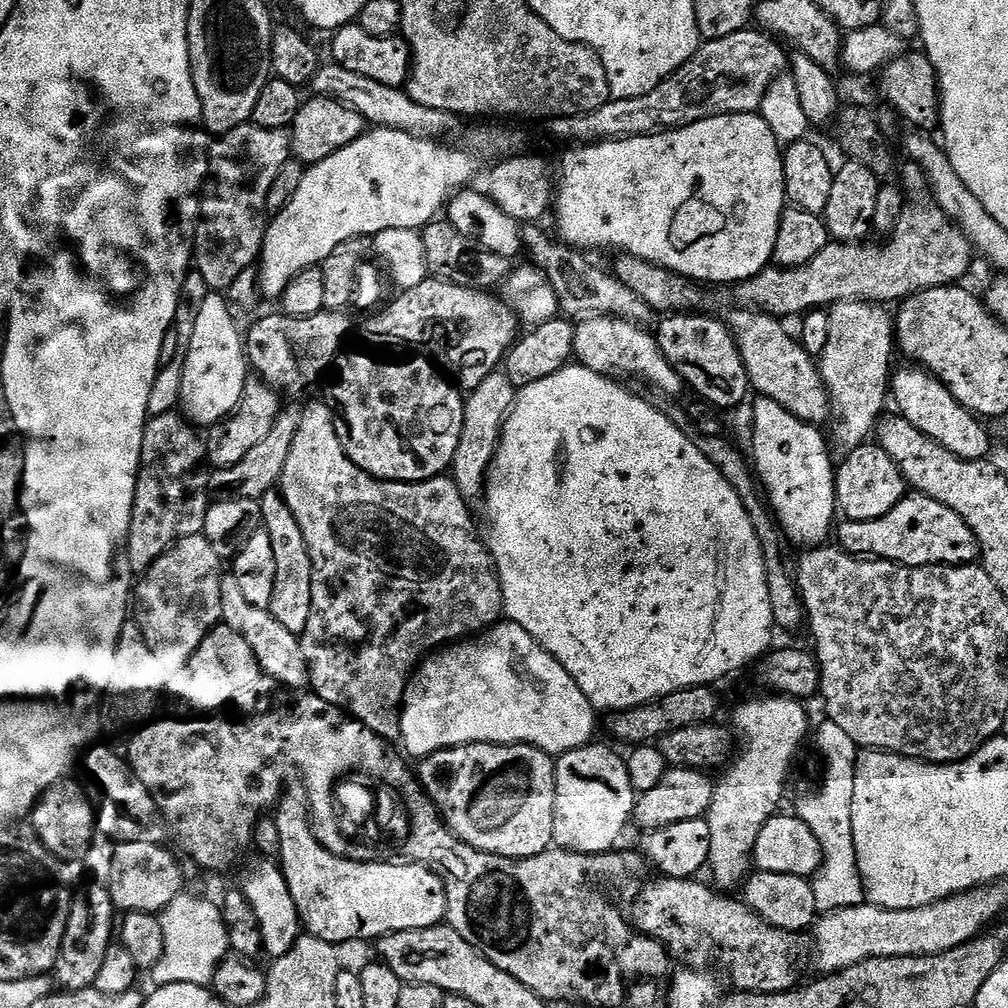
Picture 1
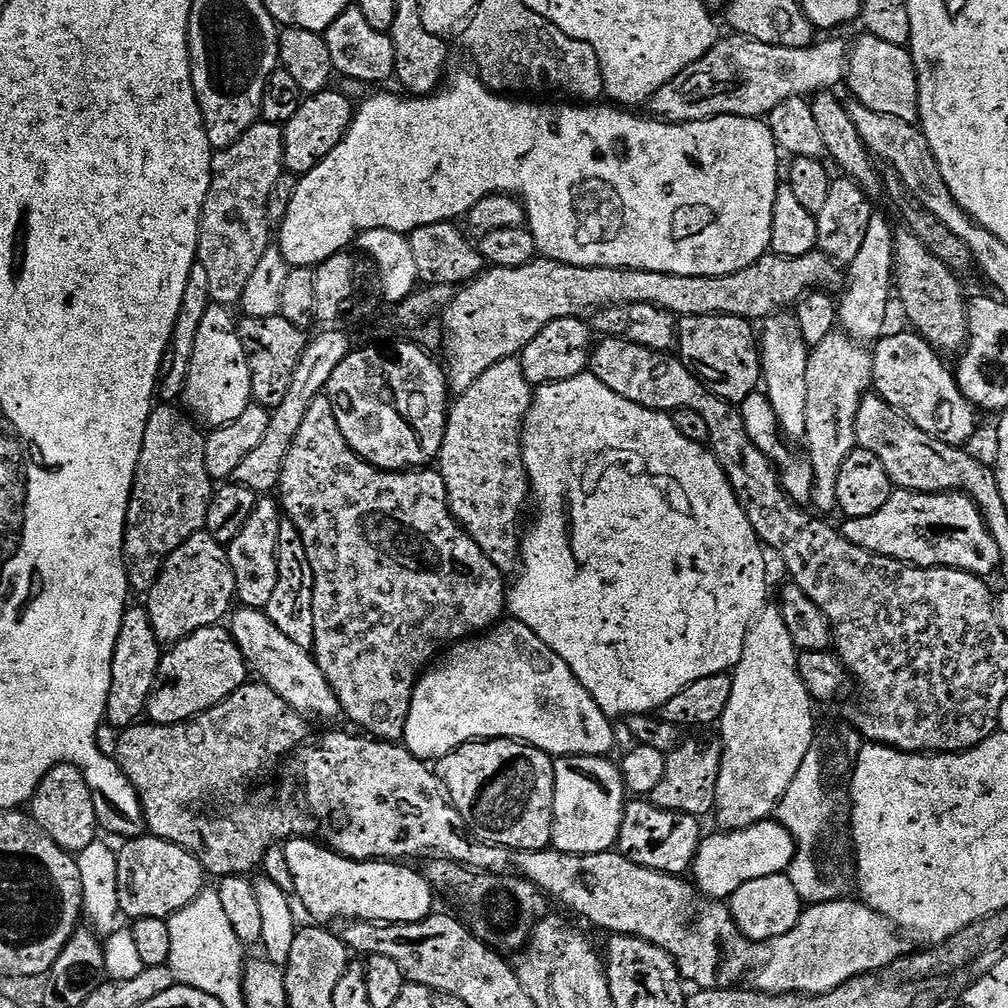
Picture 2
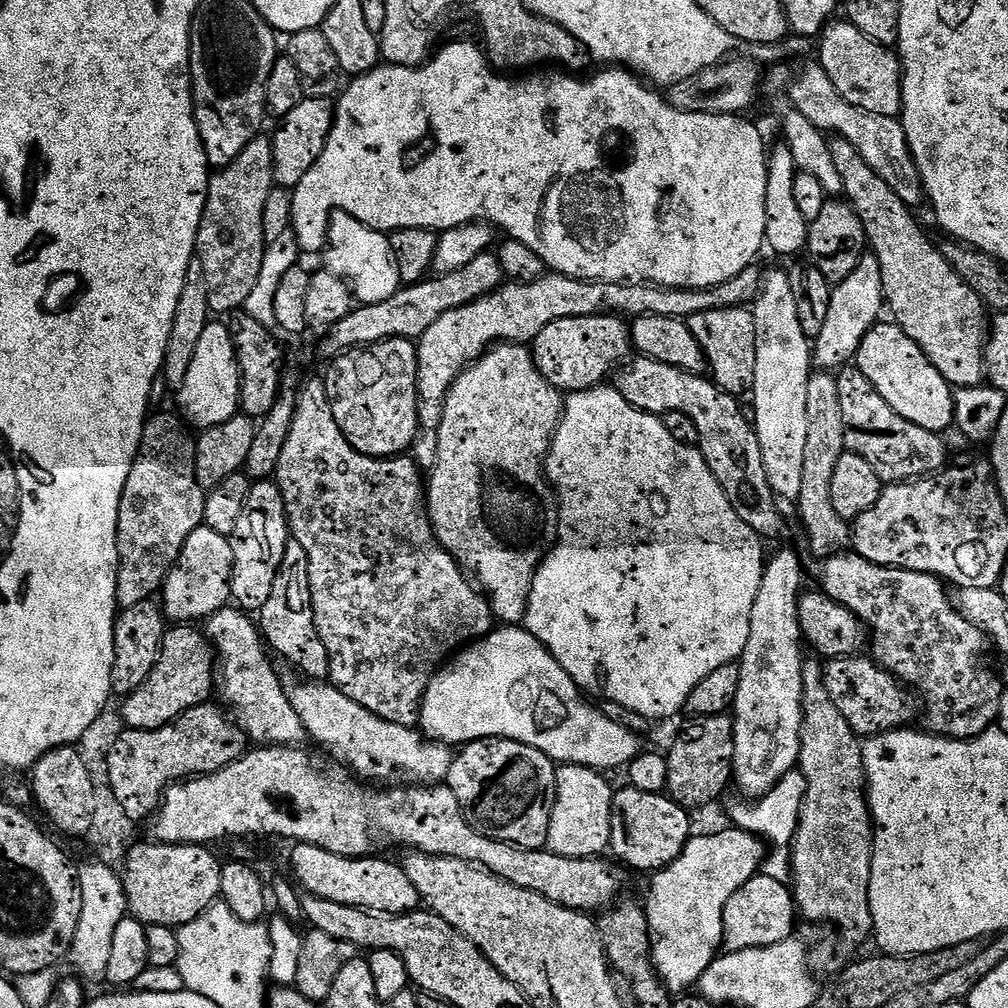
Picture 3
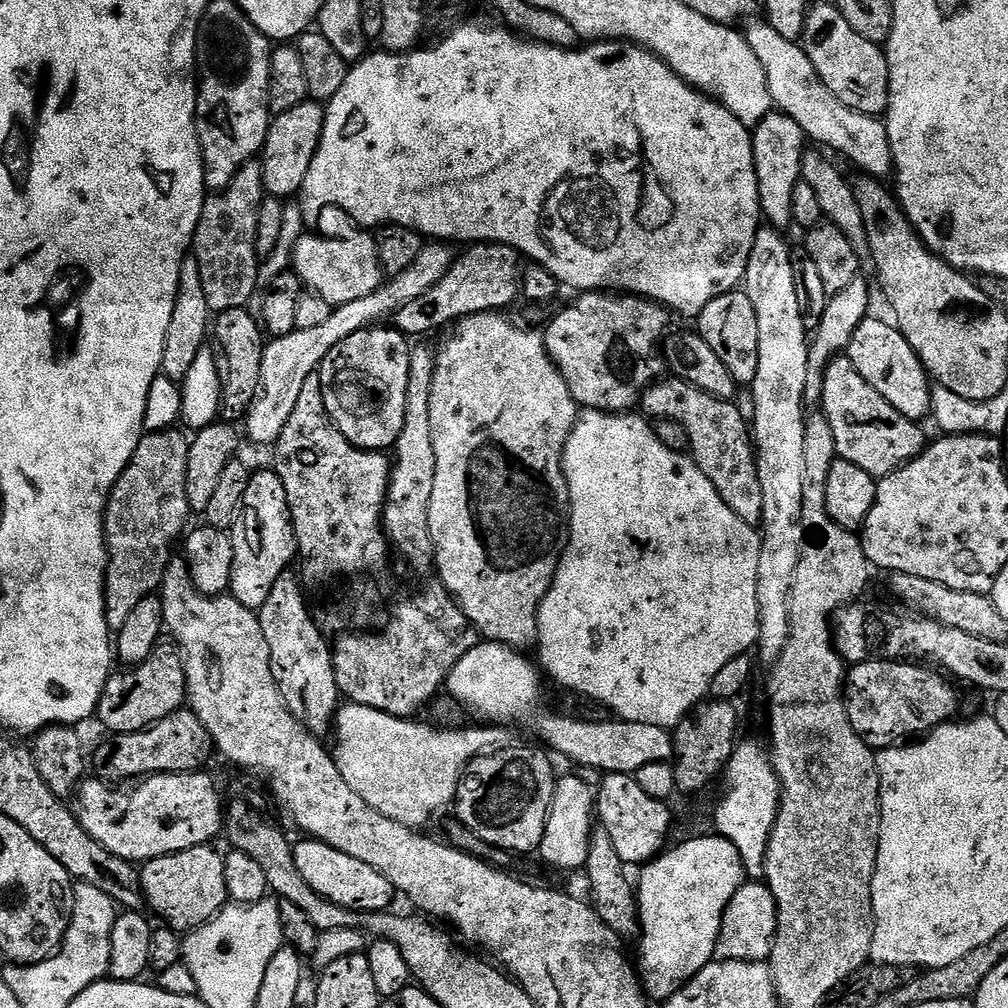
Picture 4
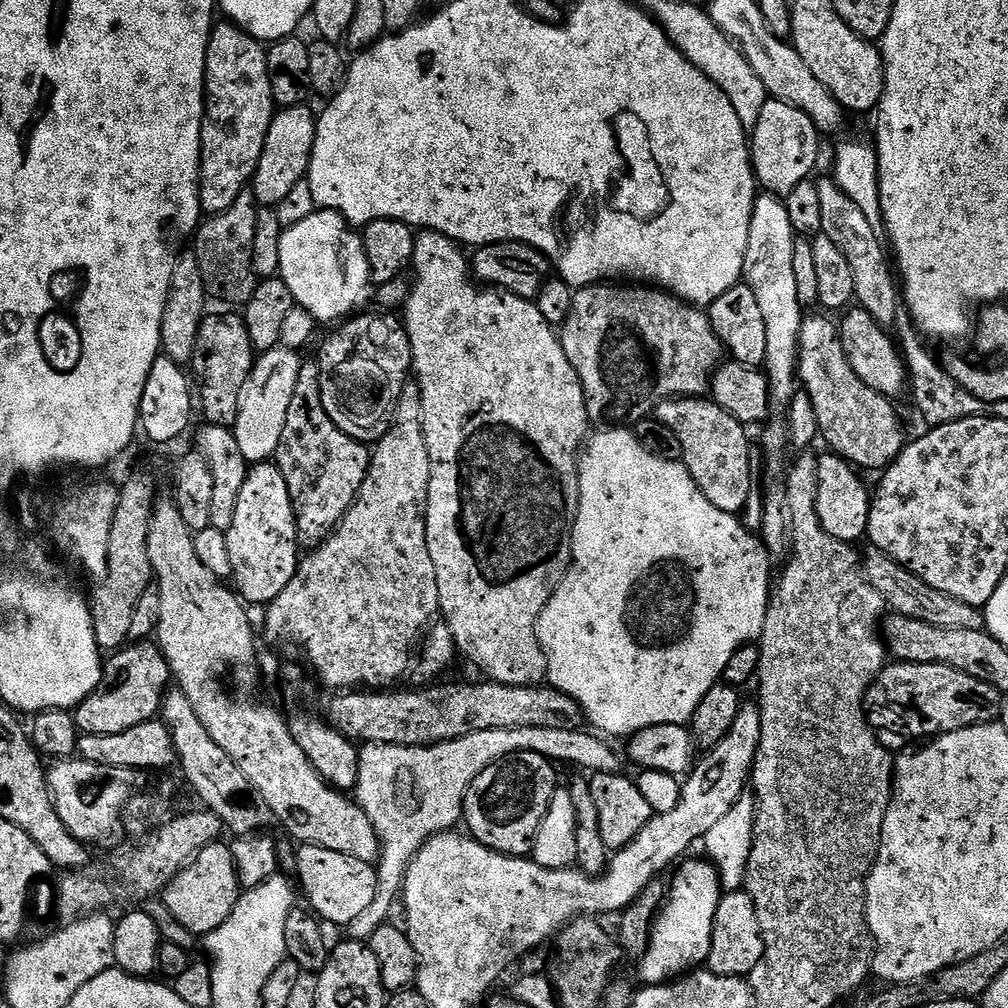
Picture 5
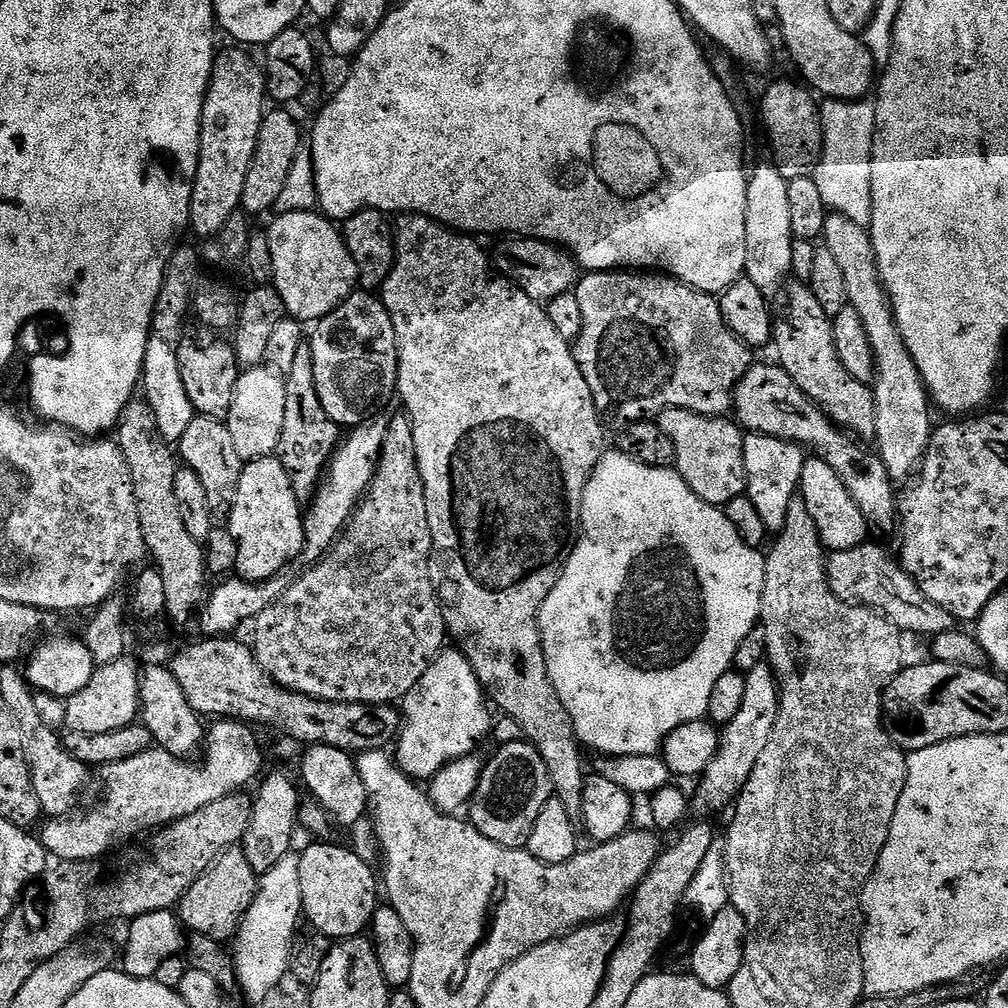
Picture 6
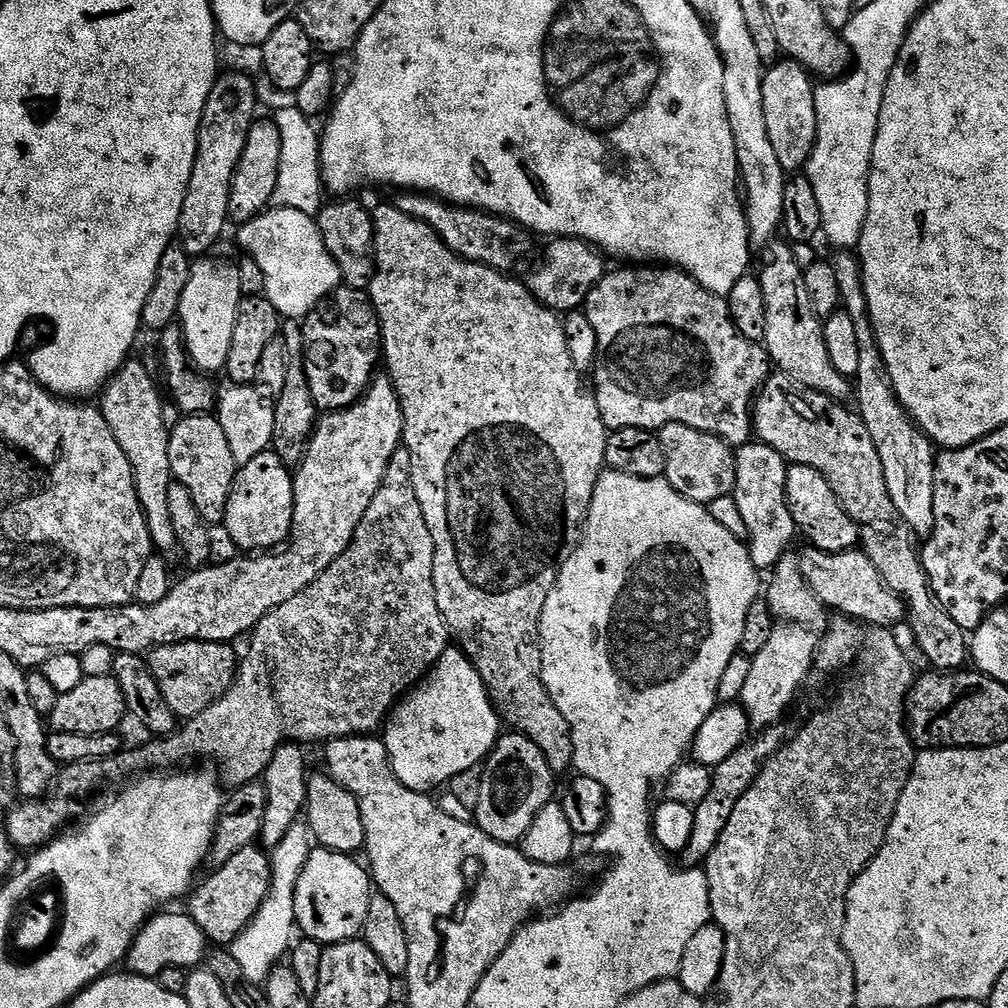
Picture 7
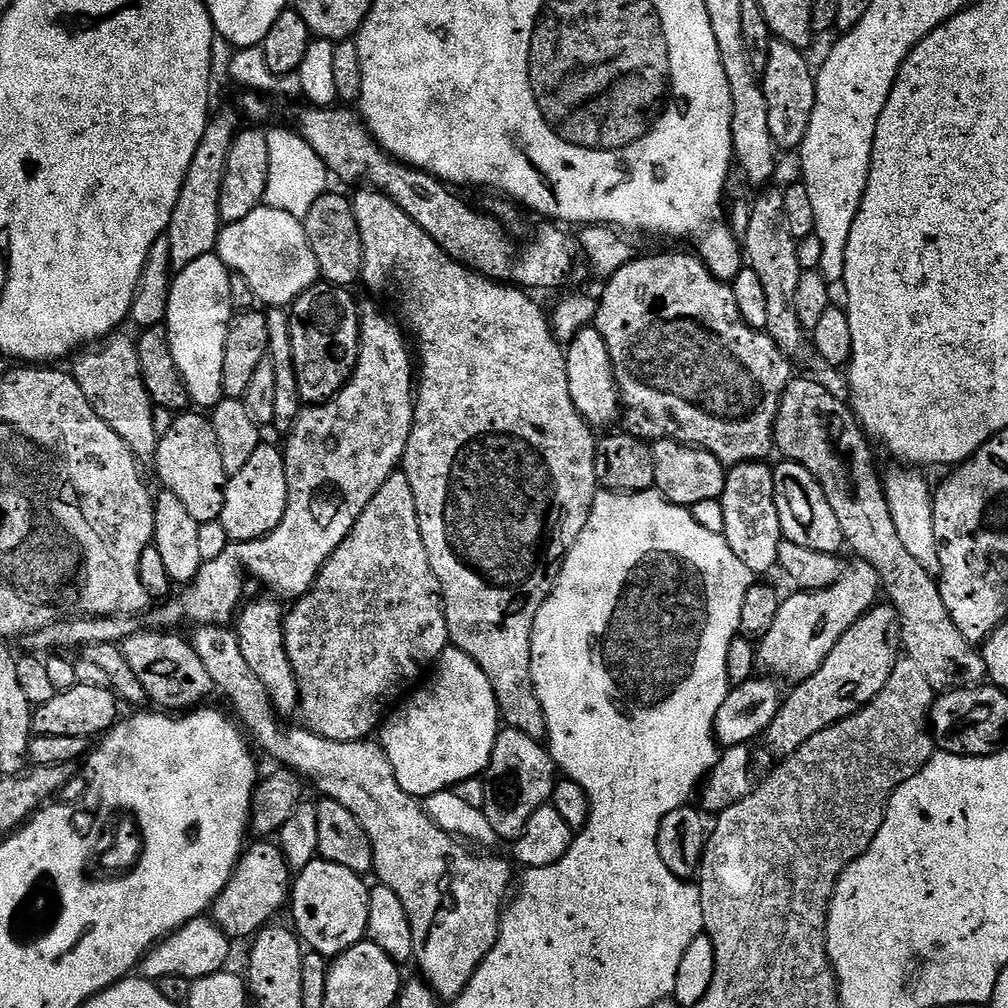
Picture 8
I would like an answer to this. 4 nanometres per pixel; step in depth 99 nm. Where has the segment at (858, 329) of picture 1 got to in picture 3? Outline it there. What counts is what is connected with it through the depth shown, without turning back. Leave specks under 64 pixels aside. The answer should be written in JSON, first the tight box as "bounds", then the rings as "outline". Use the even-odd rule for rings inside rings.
{"bounds":[798,370,850,554],"outline":[[[816,370],[808,377],[806,390],[806,459],[802,465],[802,494],[798,501],[800,520],[808,531],[808,540],[819,554],[835,554],[850,540],[849,521],[838,518],[834,502],[830,499],[830,482],[834,478],[834,466],[846,451],[842,406],[838,402],[837,377],[828,370]]]}

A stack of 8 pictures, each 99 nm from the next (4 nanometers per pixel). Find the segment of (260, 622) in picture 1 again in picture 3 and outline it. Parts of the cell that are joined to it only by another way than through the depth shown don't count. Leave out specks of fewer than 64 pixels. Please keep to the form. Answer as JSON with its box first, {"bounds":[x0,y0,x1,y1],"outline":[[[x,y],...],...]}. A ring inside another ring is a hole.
{"bounds":[284,679,454,786],"outline":[[[295,679],[285,683],[284,693],[290,706],[294,706],[298,718],[302,718],[305,733],[311,739],[313,736],[322,747],[328,748],[336,759],[333,761],[339,762],[361,781],[403,781],[408,786],[440,786],[447,781],[454,755],[449,745],[425,738],[416,728],[398,726],[370,714],[366,706],[350,702],[350,698],[346,698],[346,694],[342,694],[342,690],[330,682]]]}

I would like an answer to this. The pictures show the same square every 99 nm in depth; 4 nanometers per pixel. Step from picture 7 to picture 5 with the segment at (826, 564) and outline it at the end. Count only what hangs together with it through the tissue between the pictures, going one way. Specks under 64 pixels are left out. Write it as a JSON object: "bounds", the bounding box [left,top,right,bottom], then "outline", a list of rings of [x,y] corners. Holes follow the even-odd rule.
{"bounds":[862,551,984,630],"outline":[[[865,551],[862,556],[864,574],[874,586],[878,594],[882,594],[885,605],[895,615],[914,618],[918,622],[930,622],[930,626],[942,626],[950,630],[981,630],[984,628],[984,613],[979,608],[970,606],[950,594],[942,594],[942,590],[934,590],[934,586],[926,586],[922,578],[918,578],[910,570],[896,564],[884,552]]]}

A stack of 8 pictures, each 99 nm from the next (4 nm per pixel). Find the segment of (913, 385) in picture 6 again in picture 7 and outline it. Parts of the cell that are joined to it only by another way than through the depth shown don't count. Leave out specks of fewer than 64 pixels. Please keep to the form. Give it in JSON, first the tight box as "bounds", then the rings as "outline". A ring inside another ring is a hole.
{"bounds":[831,250,936,538],"outline":[[[840,250],[831,261],[834,266],[834,274],[838,274],[838,290],[840,291],[840,303],[843,311],[854,318],[854,334],[858,338],[858,374],[854,378],[854,400],[862,422],[866,422],[866,430],[870,430],[870,438],[874,438],[874,446],[878,450],[878,458],[882,458],[882,471],[886,474],[886,490],[890,490],[890,498],[894,501],[894,510],[902,514],[906,526],[914,530],[917,537],[927,538],[932,535],[934,526],[934,490],[936,489],[936,458],[934,445],[925,436],[923,430],[908,416],[907,410],[900,405],[900,399],[896,397],[896,391],[890,380],[890,374],[886,370],[886,362],[880,353],[880,347],[874,334],[874,326],[870,322],[870,314],[866,306],[866,294],[864,283],[860,273],[859,259],[851,251]]]}

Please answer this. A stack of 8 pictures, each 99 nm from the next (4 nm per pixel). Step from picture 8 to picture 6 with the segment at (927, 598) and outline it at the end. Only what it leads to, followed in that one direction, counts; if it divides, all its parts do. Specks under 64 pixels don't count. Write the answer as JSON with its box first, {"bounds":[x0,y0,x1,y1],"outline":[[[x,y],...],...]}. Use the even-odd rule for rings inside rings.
{"bounds":[734,363,898,532],"outline":[[[753,363],[750,370],[738,382],[734,393],[734,416],[745,433],[772,437],[773,440],[789,440],[810,450],[811,455],[822,458],[826,466],[834,466],[834,474],[842,480],[842,486],[850,492],[850,498],[858,504],[858,510],[868,519],[873,529],[888,532],[898,524],[898,496],[892,487],[892,475],[880,461],[875,451],[863,448],[843,428],[836,427],[828,416],[786,374],[779,363]]]}

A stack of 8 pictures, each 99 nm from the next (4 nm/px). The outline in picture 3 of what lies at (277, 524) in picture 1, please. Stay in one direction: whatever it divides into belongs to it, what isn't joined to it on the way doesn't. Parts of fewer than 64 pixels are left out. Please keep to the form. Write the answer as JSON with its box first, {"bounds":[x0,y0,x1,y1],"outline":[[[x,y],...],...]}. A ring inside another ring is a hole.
{"bounds":[258,539,328,682],"outline":[[[289,539],[282,566],[278,570],[278,578],[274,578],[274,590],[270,590],[270,598],[258,614],[258,628],[267,647],[277,657],[280,655],[282,659],[289,660],[301,672],[297,672],[301,677],[312,682],[320,682],[327,677],[328,655],[314,622],[306,550],[302,550],[296,540]]]}

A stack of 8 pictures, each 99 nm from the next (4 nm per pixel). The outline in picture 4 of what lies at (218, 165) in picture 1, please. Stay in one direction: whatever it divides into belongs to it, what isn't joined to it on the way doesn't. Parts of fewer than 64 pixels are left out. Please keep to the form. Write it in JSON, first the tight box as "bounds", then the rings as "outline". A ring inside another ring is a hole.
{"bounds":[191,159,266,314],"outline":[[[259,159],[244,164],[234,182],[223,192],[212,194],[204,201],[204,209],[196,232],[192,235],[191,251],[202,273],[202,290],[206,290],[206,306],[214,314],[226,310],[248,308],[252,295],[258,292],[262,257],[256,253],[258,210],[266,199]]]}

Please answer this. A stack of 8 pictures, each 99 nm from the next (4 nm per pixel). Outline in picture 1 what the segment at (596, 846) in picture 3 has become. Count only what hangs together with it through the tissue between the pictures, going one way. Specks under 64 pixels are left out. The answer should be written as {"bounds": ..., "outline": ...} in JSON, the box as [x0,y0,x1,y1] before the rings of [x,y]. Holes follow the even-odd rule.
{"bounds":[552,742,638,854],"outline":[[[589,742],[555,757],[556,801],[552,835],[555,847],[589,854],[611,852],[617,847],[616,839],[623,834],[628,820],[630,824],[633,819],[638,793],[632,788],[625,757],[596,743]]]}

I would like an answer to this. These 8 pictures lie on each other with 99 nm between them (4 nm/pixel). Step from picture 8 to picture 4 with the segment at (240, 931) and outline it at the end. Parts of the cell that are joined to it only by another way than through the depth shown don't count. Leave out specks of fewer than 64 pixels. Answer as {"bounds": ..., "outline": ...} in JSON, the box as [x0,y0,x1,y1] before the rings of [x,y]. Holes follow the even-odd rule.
{"bounds":[140,846,229,934],"outline":[[[205,846],[182,850],[169,856],[149,860],[140,868],[140,885],[144,891],[145,905],[149,909],[153,908],[164,919],[161,921],[173,932],[187,934],[193,932],[195,928],[201,928],[216,917],[225,904],[229,903],[224,869],[225,857],[221,853],[216,853],[214,849],[215,847]]]}

